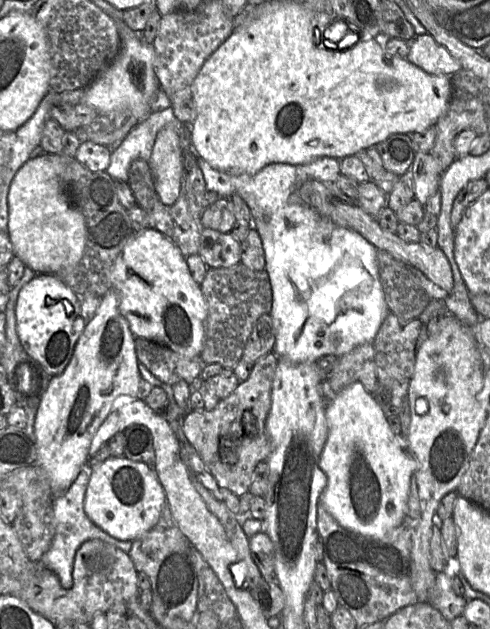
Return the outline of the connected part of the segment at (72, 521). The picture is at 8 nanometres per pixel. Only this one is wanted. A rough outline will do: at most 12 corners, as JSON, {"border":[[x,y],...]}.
{"border":[[89,469],[54,496],[55,532],[41,562],[73,585],[77,549],[100,539],[128,555],[131,541],[110,536],[85,514]]}

